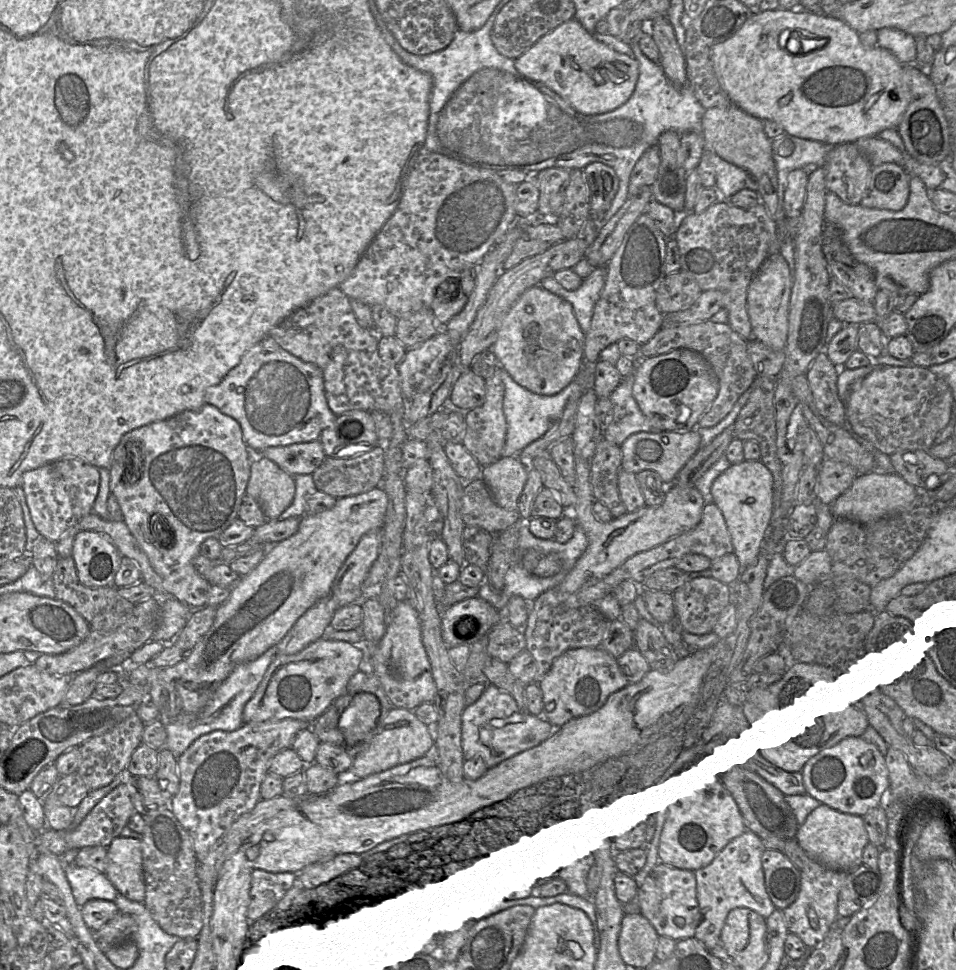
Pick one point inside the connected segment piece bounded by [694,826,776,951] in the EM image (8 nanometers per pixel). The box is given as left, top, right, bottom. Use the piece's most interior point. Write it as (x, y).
(735, 878)

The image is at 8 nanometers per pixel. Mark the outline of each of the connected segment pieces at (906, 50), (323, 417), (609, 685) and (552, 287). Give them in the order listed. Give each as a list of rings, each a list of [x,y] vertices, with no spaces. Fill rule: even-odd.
[[[894,28],[876,31],[877,46],[890,51],[903,65],[916,64],[916,38],[911,34]]]
[[[271,336],[250,347],[218,384],[208,387],[205,402],[238,422],[245,443],[255,453],[268,447],[319,440],[322,431],[331,427],[337,418],[328,406],[321,368],[284,350]]]
[[[577,648],[562,653],[538,683],[543,693],[542,717],[555,728],[600,709],[607,698],[628,685],[611,654],[598,648]]]
[[[607,266],[595,268],[576,290],[565,289],[553,275],[543,279],[540,286],[568,301],[584,333],[591,326],[594,308],[598,302],[607,279]]]

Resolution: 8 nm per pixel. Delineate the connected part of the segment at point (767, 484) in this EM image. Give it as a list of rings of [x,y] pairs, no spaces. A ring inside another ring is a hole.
[[[745,459],[738,464],[731,464],[712,484],[713,501],[725,519],[741,573],[756,564],[762,553],[762,543],[771,525],[773,492],[773,476],[761,460]]]

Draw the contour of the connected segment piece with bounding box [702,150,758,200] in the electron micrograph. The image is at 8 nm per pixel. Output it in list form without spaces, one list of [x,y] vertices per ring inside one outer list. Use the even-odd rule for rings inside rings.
[[[705,150],[703,159],[715,168],[716,187],[718,200],[729,200],[735,193],[750,189],[758,192],[758,183],[755,178],[746,170],[735,166],[715,153]]]

